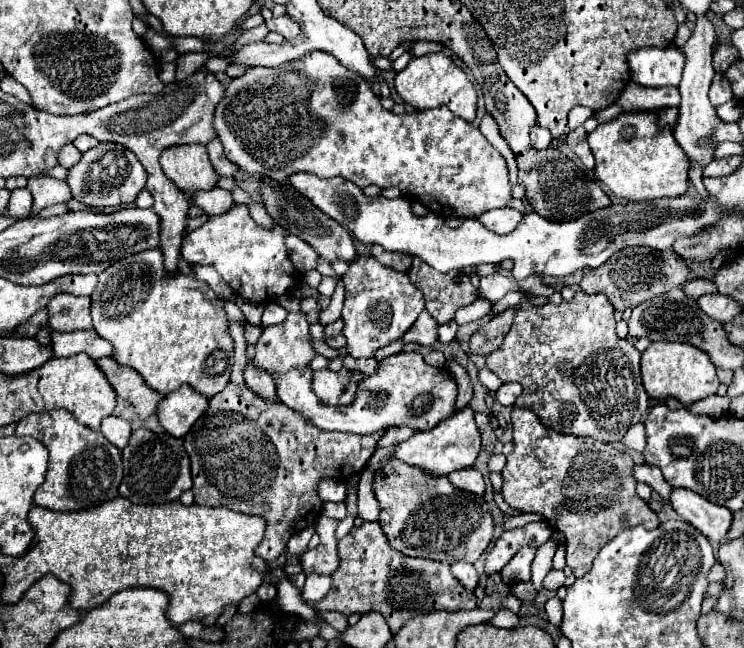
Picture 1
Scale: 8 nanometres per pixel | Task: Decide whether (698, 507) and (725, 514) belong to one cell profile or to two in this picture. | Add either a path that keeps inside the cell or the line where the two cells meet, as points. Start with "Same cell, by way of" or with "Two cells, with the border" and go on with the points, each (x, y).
Same cell, by way of (711, 510)

